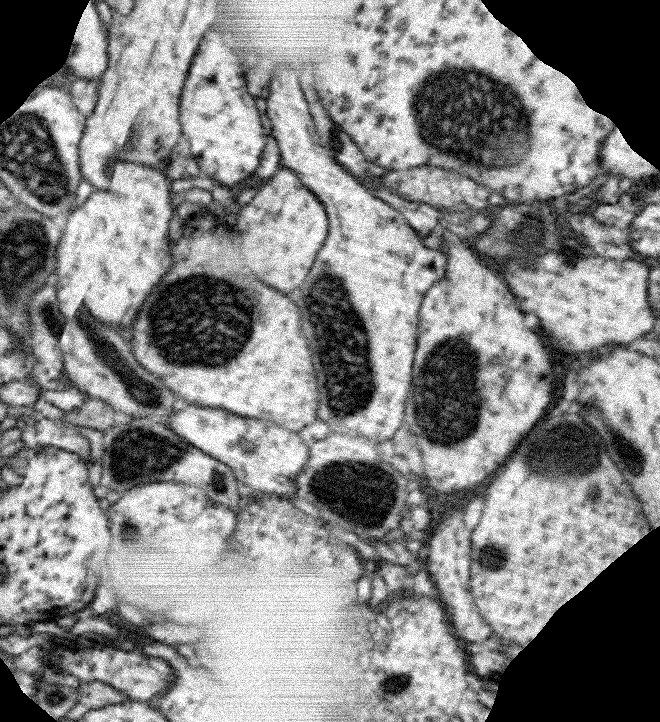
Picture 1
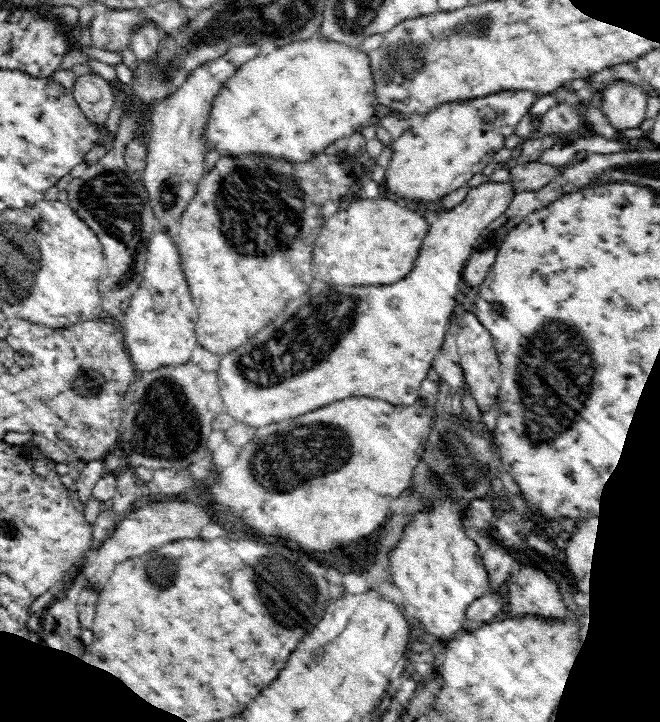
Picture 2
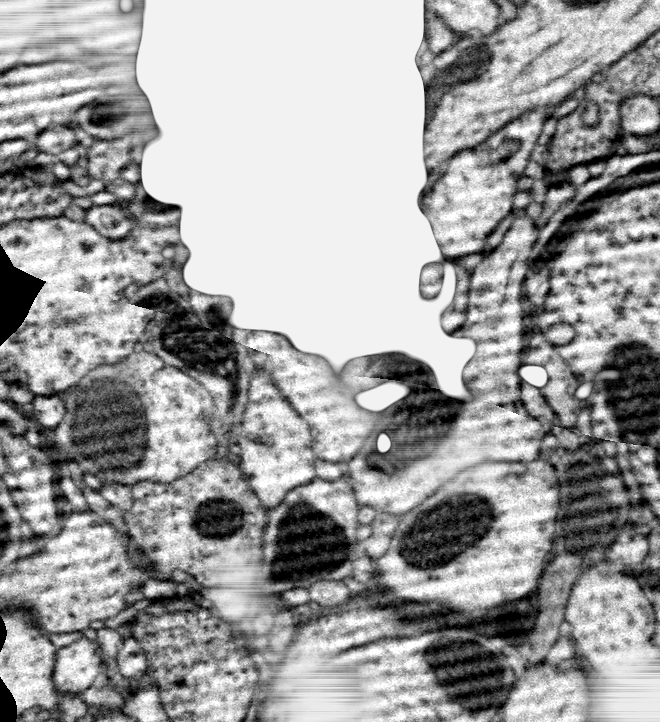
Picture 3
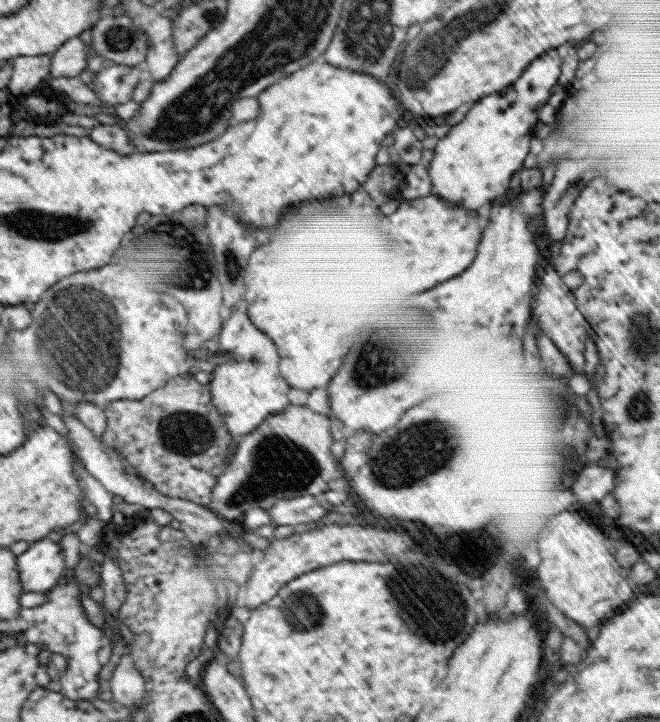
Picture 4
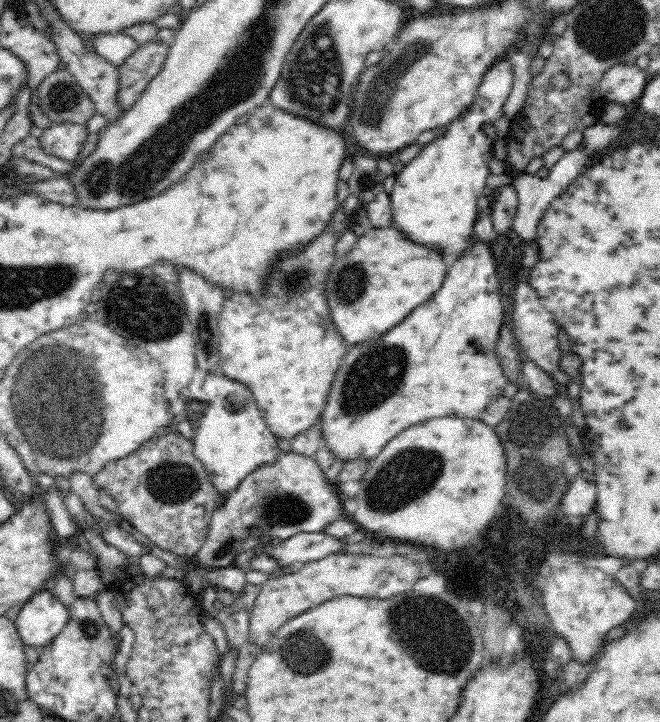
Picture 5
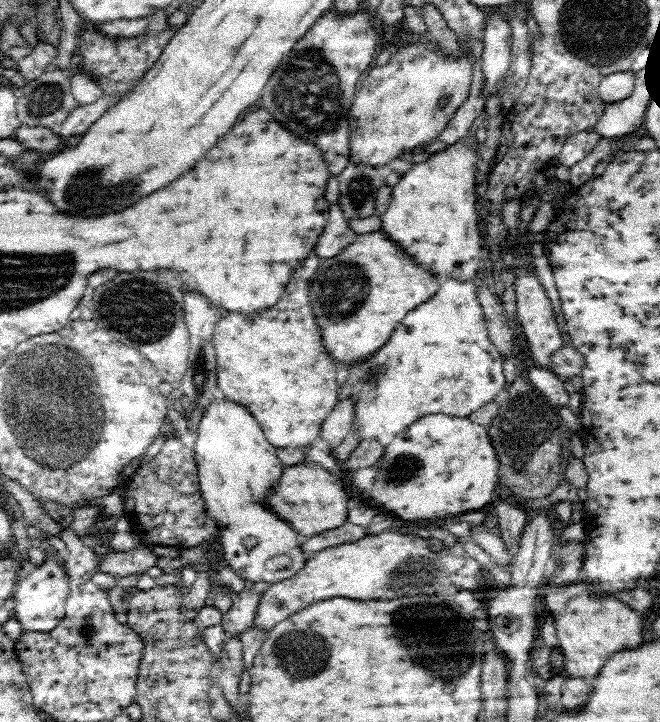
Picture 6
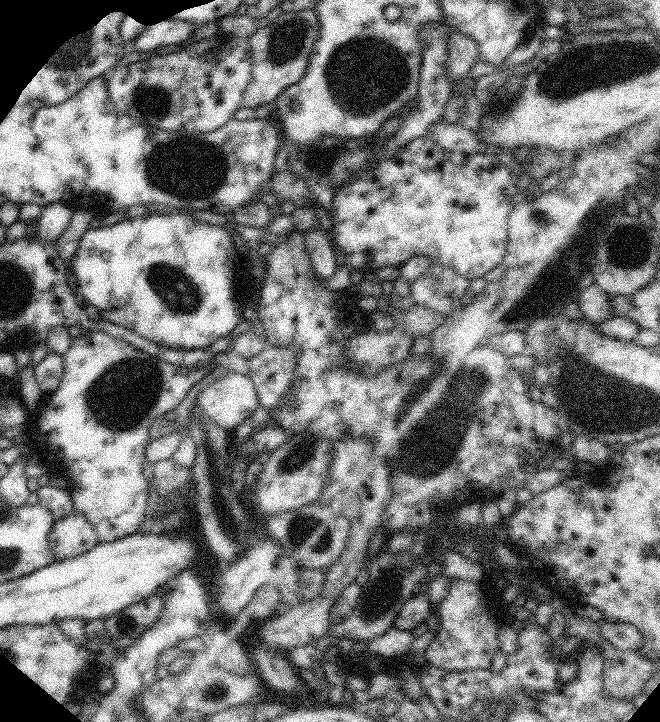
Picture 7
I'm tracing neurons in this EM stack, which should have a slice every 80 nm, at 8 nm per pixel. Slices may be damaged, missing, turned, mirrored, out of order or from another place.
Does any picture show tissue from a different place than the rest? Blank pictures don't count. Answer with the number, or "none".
7

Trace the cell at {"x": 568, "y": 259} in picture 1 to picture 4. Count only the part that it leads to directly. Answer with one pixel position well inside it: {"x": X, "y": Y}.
{"x": 579, "y": 575}

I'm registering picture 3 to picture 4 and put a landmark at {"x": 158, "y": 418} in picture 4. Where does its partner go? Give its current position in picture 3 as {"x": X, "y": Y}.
{"x": 188, "y": 503}

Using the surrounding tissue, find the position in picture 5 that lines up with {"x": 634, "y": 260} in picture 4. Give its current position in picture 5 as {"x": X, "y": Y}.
{"x": 605, "y": 272}

